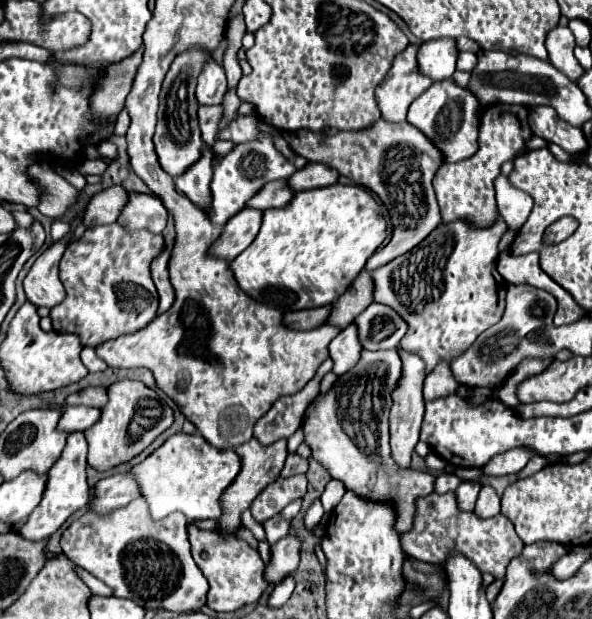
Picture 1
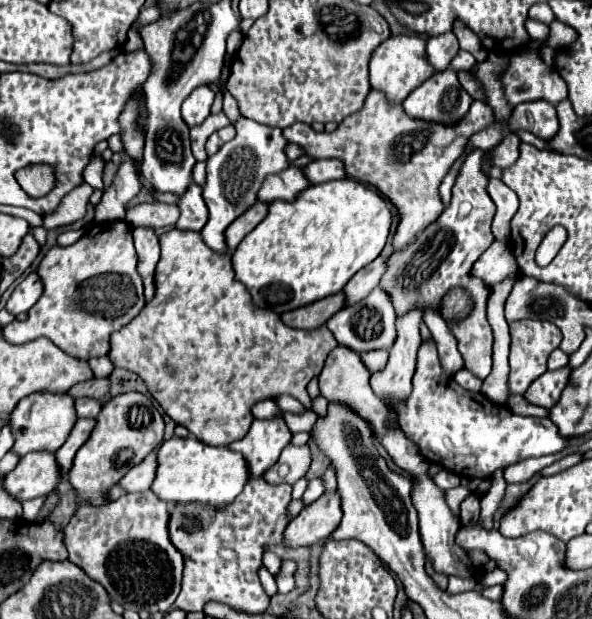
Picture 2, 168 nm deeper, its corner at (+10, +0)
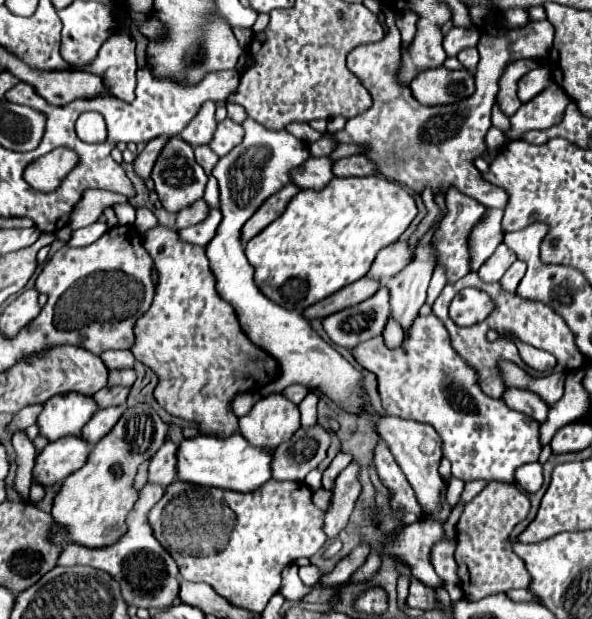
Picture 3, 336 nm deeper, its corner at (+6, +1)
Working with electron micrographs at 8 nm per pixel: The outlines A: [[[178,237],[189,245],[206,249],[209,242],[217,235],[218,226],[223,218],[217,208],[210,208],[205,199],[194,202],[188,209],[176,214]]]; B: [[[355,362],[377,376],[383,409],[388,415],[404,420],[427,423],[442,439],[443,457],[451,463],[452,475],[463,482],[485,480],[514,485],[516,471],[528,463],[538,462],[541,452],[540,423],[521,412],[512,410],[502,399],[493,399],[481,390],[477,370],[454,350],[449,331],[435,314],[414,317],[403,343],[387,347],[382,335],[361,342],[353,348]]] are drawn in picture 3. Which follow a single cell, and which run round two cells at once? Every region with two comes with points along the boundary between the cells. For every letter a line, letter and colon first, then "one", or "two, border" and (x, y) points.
A: two, border (210, 208), (208, 215), (203, 221), (178, 230)
B: one

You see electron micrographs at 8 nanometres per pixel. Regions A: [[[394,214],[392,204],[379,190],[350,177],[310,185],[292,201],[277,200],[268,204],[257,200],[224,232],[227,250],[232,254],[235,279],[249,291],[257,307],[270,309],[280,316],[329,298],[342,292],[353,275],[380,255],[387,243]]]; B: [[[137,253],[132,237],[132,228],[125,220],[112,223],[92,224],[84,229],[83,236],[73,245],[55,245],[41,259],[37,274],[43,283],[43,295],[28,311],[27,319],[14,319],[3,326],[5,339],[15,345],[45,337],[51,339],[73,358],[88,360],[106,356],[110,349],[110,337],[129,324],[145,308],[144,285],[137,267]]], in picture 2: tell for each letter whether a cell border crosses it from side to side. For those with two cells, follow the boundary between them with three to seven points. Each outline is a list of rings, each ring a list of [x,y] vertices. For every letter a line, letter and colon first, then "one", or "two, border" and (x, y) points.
A: two, border (268, 204), (267, 212), (238, 243), (233, 253)
B: one

